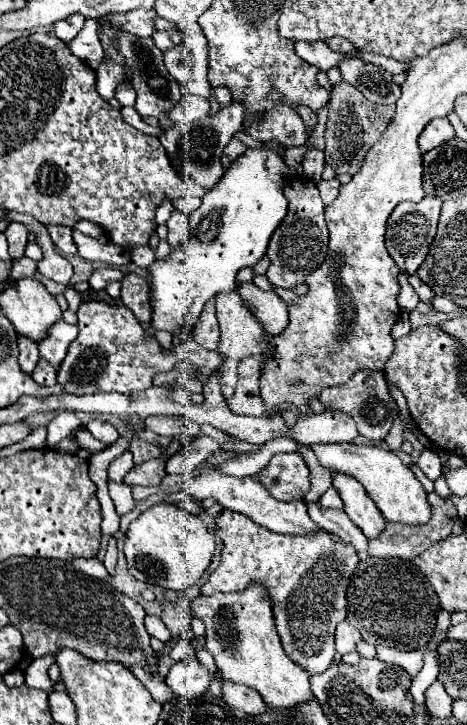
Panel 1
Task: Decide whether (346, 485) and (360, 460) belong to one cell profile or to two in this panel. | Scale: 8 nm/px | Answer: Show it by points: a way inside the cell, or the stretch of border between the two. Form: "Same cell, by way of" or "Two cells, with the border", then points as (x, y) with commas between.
Two cells, with the border (332, 473), (348, 473), (360, 482), (366, 489), (366, 492), (368, 492), (368, 496), (374, 500), (378, 510), (382, 512), (387, 522)

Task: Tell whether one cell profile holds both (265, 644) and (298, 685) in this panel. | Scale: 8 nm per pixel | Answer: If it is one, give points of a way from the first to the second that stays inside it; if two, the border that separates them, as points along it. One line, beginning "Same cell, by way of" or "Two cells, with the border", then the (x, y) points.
Same cell, by way of (278, 665)

